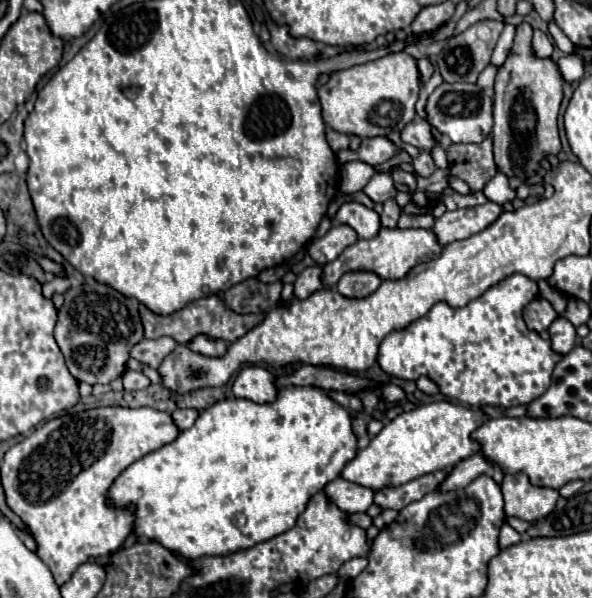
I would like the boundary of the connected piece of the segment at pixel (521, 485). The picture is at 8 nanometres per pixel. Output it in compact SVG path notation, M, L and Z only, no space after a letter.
M524 472L504 474L502 494L504 494L506 516L508 518L516 516L526 522L534 522L534 520L544 518L550 512L554 512L556 502L560 498L558 490L554 490L554 488L530 484L530 480Z

